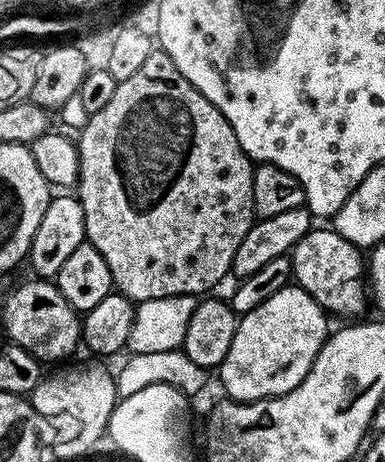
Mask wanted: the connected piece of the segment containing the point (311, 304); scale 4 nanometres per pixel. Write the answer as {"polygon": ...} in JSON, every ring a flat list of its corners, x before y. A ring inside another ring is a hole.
{"polygon":[[299,285,278,289,258,309,239,316,234,341,230,341,230,353,226,353,218,368,220,383,228,394,225,396,238,403,253,403,290,393,310,373,314,357,318,357,330,334,327,318,324,308]]}

